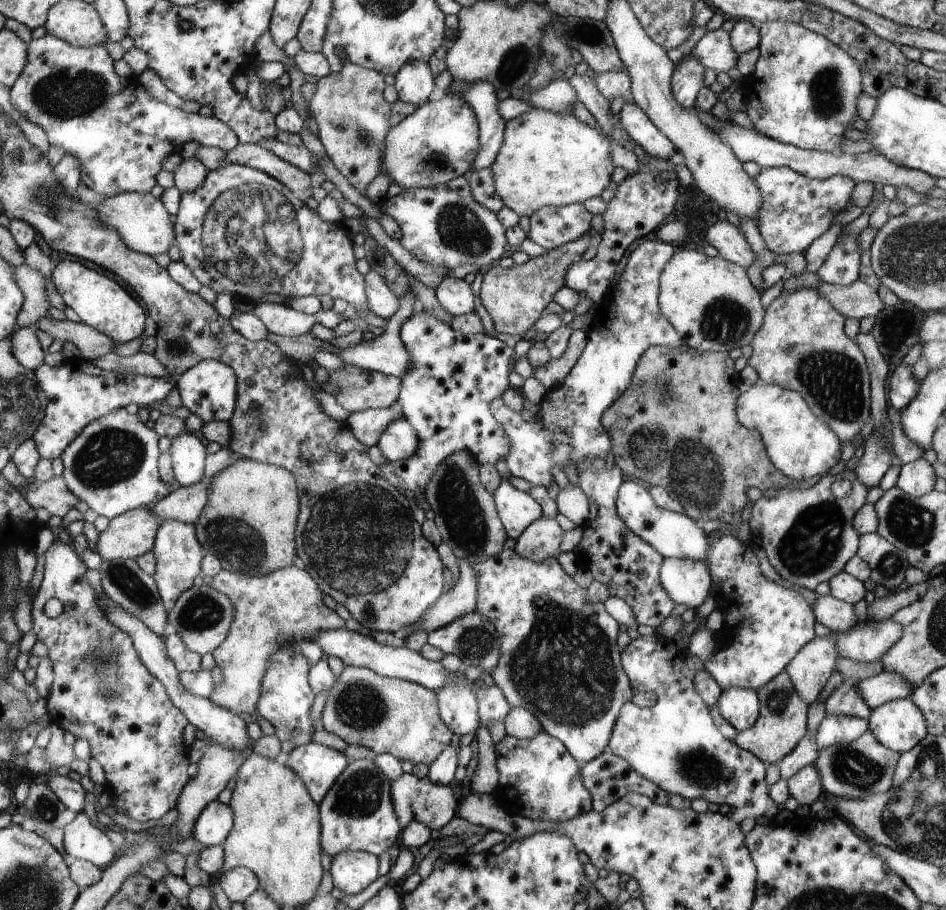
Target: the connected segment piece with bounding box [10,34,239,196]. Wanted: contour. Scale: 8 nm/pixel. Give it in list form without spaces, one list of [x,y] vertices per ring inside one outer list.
[[[44,35],[38,39],[32,39],[29,42],[28,62],[22,72],[21,76],[18,76],[16,83],[10,87],[10,100],[14,102],[14,106],[22,112],[22,116],[26,116],[30,122],[36,122],[46,130],[48,134],[49,144],[54,146],[60,146],[64,150],[65,154],[74,154],[80,162],[81,182],[88,186],[94,192],[98,194],[104,194],[104,196],[116,196],[116,194],[122,194],[123,192],[150,192],[156,184],[156,174],[162,170],[162,162],[164,158],[168,158],[172,152],[174,152],[174,144],[186,144],[187,142],[196,142],[204,146],[222,148],[222,150],[234,150],[238,146],[239,140],[237,139],[237,133],[233,131],[224,121],[222,121],[215,114],[210,117],[200,116],[198,113],[188,113],[181,110],[181,108],[172,108],[168,104],[158,102],[154,100],[146,88],[140,84],[139,79],[132,76],[126,78],[120,78],[114,70],[114,60],[110,58],[110,54],[106,52],[106,46],[100,44],[100,46],[78,47],[68,44],[65,40],[60,40],[58,37],[52,35]]]

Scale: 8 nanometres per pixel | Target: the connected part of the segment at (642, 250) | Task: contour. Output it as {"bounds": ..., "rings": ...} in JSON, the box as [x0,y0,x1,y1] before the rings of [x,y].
{"bounds":[490,238,685,486],"rings":[[[642,238],[640,246],[629,256],[628,263],[622,276],[614,287],[607,290],[601,302],[598,304],[591,324],[587,329],[588,344],[582,351],[578,362],[570,370],[568,376],[560,386],[556,386],[552,392],[547,392],[546,398],[540,403],[540,409],[533,422],[522,418],[522,411],[516,412],[502,401],[502,397],[494,398],[490,402],[492,415],[505,429],[506,436],[510,438],[510,452],[506,456],[506,464],[512,477],[524,479],[534,486],[550,486],[554,482],[552,470],[554,468],[577,467],[581,460],[590,458],[603,458],[610,452],[612,437],[604,425],[604,414],[612,407],[612,404],[624,394],[630,386],[633,372],[637,368],[640,356],[650,346],[666,346],[668,348],[682,348],[685,342],[666,316],[660,314],[659,286],[660,275],[667,262],[670,262],[681,247],[673,246],[667,242],[660,242],[656,238]]]}

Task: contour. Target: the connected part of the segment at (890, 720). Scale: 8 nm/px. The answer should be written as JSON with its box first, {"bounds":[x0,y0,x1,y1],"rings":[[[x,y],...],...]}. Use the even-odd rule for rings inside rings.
{"bounds":[868,698,929,752],"rings":[[[910,698],[896,699],[872,709],[868,731],[896,752],[906,752],[922,742],[929,734],[924,713]]]}

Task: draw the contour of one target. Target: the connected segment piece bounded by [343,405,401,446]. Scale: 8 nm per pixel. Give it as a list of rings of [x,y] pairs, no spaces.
[[[390,405],[382,410],[368,409],[349,413],[343,424],[354,433],[354,436],[357,436],[359,441],[362,441],[362,444],[372,446],[376,445],[381,432],[386,430],[386,426],[400,417],[400,412],[396,412]]]

